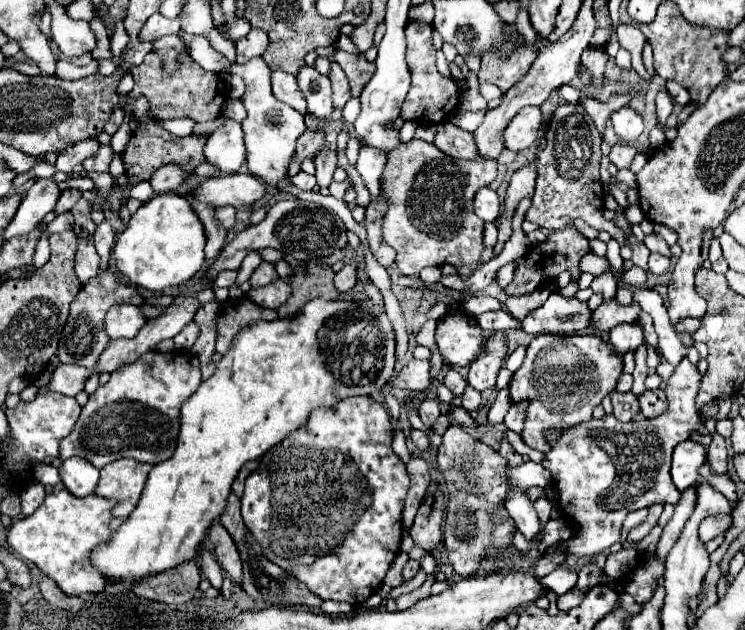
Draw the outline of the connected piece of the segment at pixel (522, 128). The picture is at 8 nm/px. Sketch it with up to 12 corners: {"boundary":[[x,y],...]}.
{"boundary":[[523,108],[505,130],[505,146],[525,150],[539,138],[541,108]]}

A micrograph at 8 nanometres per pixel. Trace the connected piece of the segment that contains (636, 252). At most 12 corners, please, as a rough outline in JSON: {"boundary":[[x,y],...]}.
{"boundary":[[631,236],[629,244],[633,250],[635,266],[649,270],[647,260],[651,252],[645,244]]}

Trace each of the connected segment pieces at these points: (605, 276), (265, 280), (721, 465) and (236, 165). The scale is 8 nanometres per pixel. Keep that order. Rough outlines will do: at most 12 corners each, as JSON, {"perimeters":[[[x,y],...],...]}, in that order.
{"perimeters":[[[611,270],[595,276],[591,290],[611,300],[617,292]],[[261,262],[251,274],[251,288],[267,286],[279,276],[275,266]],[[711,434],[707,448],[711,470],[727,474],[725,440]],[[227,120],[205,144],[207,162],[235,174],[245,162],[241,124]]]}

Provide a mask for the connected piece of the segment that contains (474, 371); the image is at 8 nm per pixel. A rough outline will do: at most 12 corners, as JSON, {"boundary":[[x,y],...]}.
{"boundary":[[505,332],[491,334],[469,366],[467,382],[479,392],[495,388]]}

